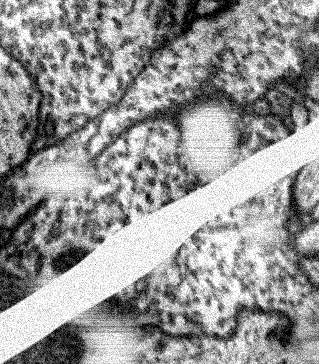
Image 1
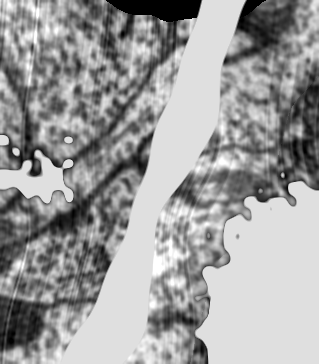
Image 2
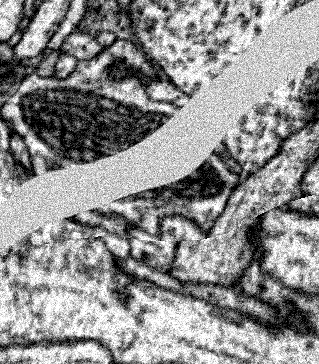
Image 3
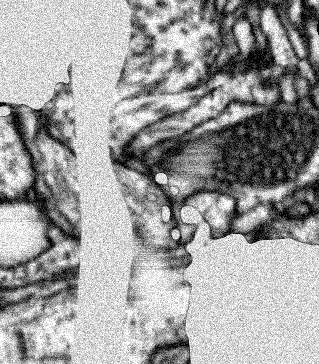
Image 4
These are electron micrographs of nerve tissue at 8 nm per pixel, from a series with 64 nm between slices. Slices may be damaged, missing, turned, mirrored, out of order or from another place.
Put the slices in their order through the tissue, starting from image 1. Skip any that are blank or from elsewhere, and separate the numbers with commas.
1, 2, 4, 3

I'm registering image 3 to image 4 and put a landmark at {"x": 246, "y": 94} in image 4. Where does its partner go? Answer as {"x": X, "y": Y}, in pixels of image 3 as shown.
{"x": 115, "y": 79}

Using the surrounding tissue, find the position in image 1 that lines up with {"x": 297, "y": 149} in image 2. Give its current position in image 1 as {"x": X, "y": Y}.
{"x": 265, "y": 128}

